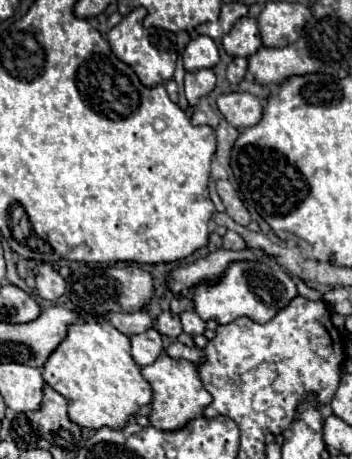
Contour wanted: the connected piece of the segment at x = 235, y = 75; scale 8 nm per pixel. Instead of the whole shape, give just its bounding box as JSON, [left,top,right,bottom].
[226,58,248,84]

